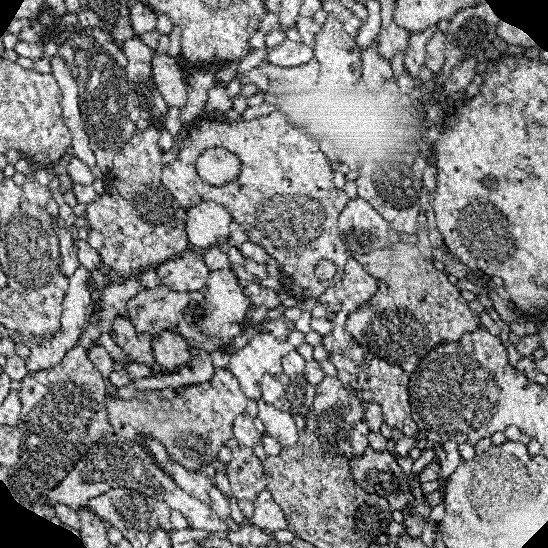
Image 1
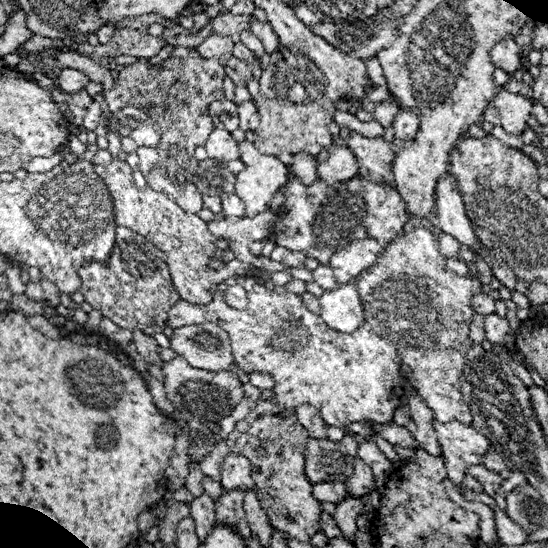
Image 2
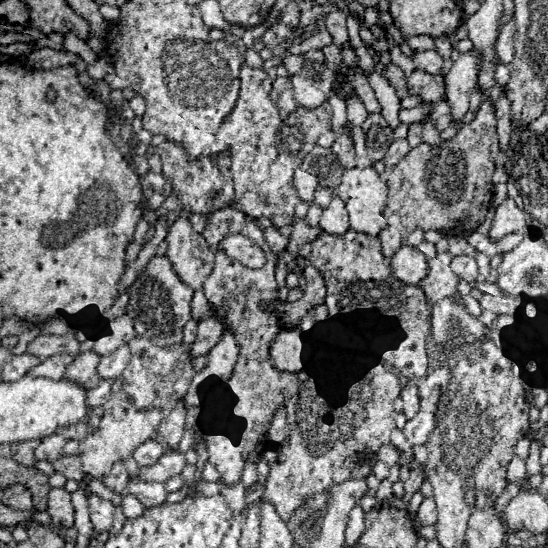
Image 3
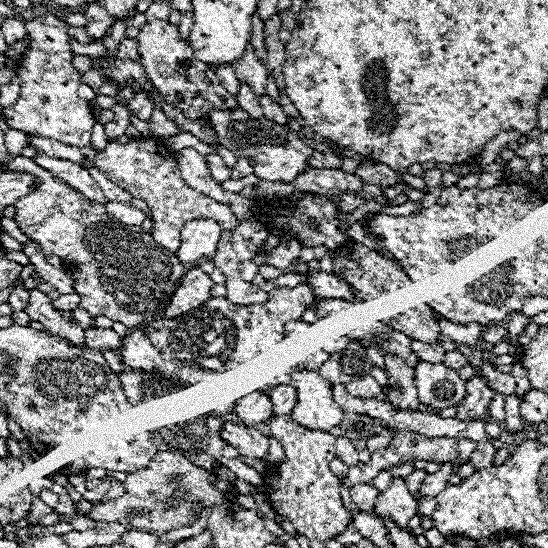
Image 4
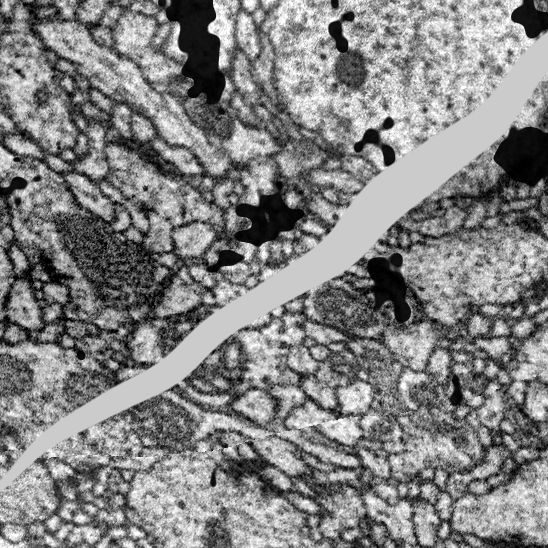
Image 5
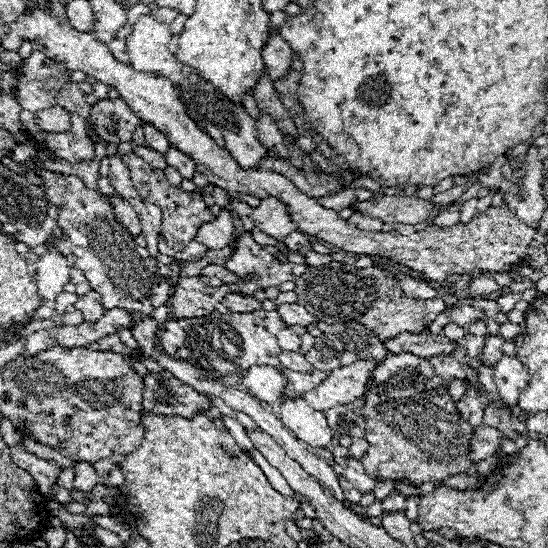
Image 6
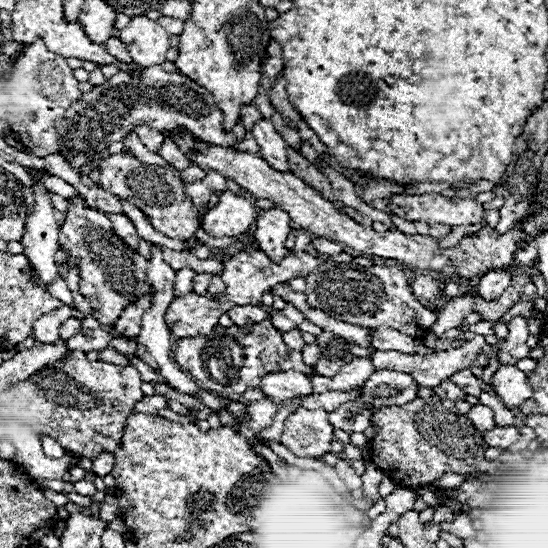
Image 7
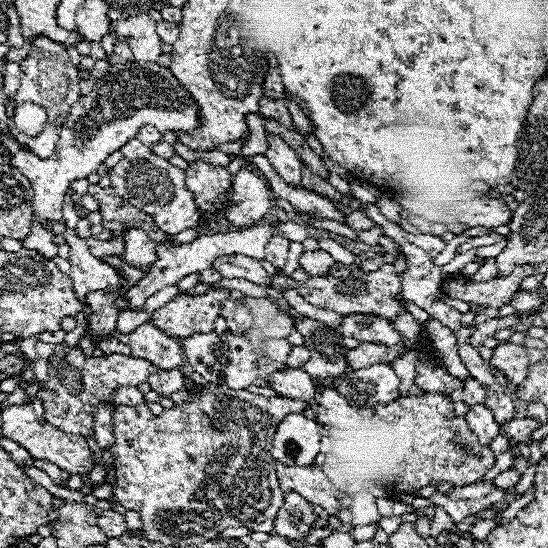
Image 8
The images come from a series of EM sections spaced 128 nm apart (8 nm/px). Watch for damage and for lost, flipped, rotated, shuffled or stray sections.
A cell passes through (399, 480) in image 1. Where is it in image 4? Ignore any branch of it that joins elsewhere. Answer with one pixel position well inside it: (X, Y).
(440, 388)

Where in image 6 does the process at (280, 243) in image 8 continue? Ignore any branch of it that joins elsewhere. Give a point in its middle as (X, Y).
(271, 218)

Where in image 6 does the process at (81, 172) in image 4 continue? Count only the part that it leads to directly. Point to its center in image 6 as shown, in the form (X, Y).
(123, 210)

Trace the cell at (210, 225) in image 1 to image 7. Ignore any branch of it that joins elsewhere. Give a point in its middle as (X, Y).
(233, 217)

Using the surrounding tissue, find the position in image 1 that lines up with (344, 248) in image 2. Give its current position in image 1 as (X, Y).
(193, 282)

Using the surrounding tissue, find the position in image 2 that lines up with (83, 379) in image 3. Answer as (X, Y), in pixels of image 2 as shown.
(231, 490)

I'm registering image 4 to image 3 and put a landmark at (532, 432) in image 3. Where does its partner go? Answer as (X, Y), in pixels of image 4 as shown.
(36, 452)

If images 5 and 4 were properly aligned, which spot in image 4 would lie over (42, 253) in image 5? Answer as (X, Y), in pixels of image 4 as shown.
(58, 249)

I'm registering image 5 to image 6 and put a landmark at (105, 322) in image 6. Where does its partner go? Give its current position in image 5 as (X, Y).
(82, 320)

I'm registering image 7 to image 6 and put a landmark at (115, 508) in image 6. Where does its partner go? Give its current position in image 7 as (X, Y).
(111, 510)

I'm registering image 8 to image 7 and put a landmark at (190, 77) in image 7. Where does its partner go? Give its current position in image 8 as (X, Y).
(186, 79)

